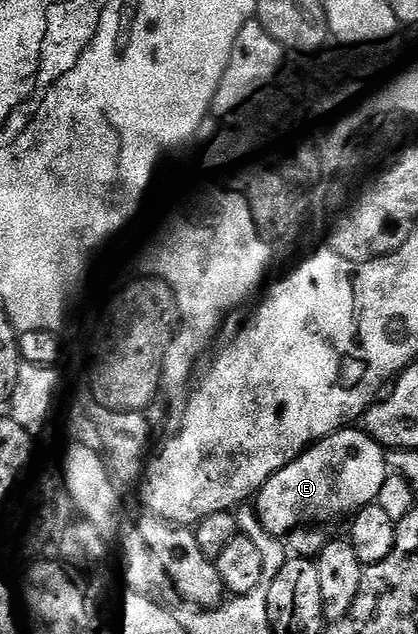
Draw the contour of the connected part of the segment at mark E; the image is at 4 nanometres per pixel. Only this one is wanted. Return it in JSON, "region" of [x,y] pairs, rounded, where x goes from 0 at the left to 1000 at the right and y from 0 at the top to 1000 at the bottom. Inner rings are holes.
{"region":[[[835,674],[773,689],[653,749],[622,770],[608,798],[639,834],[679,850],[708,834],[775,831],[801,815],[833,819],[878,797],[902,795],[931,751],[928,715],[919,703],[868,675]]]}

